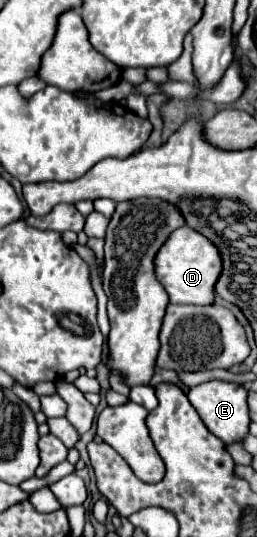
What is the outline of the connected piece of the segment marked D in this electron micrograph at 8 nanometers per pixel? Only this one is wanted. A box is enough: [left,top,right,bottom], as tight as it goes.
[154,225,220,305]

